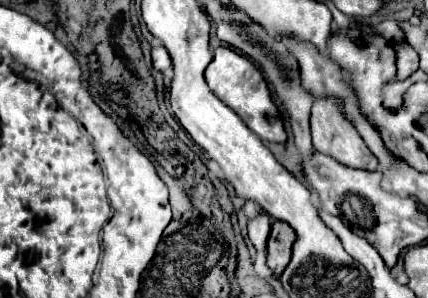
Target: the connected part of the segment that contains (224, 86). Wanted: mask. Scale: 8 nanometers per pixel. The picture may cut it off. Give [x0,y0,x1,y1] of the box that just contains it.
[205,46,287,144]

